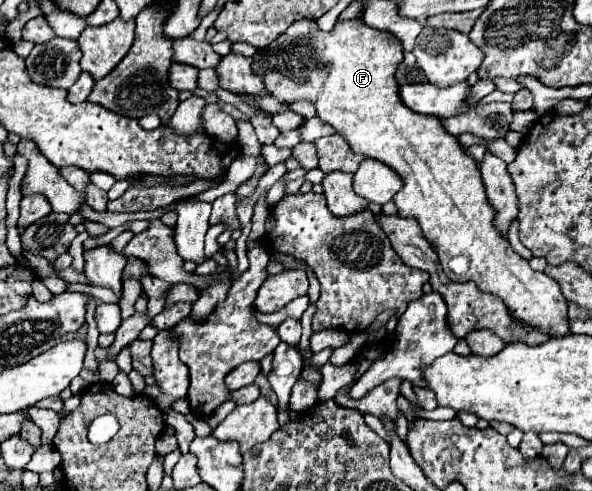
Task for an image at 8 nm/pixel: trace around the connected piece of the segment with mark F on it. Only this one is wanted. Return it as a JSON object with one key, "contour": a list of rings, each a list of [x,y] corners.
{"contour":[[[339,19],[329,33],[319,31],[315,21],[297,21],[273,45],[261,49],[253,57],[253,71],[259,77],[265,77],[265,87],[277,101],[285,103],[311,99],[317,107],[319,119],[333,125],[349,141],[355,153],[377,159],[401,175],[403,189],[393,197],[395,205],[399,207],[399,215],[413,217],[419,223],[425,239],[435,245],[439,263],[451,281],[471,279],[479,285],[481,291],[501,297],[513,317],[519,321],[539,329],[551,329],[555,337],[567,335],[567,301],[559,285],[545,273],[533,271],[529,263],[511,249],[509,241],[497,233],[493,227],[493,207],[485,197],[485,187],[477,163],[465,153],[457,137],[445,133],[439,117],[417,115],[401,105],[401,97],[397,95],[397,81],[393,81],[401,57],[403,47],[397,37],[393,37],[389,31],[367,27],[363,21]]]}

